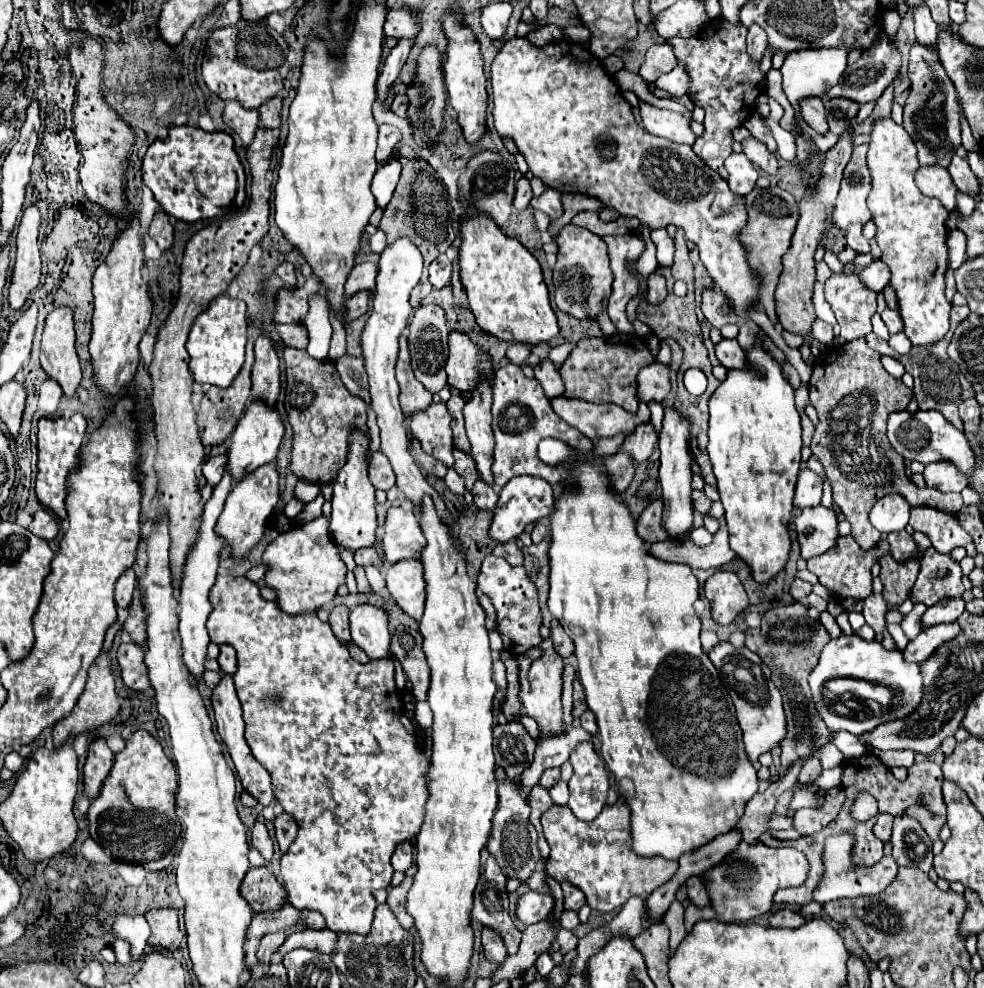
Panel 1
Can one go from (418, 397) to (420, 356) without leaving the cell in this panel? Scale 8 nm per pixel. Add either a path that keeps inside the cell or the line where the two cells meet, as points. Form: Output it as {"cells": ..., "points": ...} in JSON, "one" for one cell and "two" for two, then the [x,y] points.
{"cells":"two","points":[[407,332],[413,372],[432,395]]}

